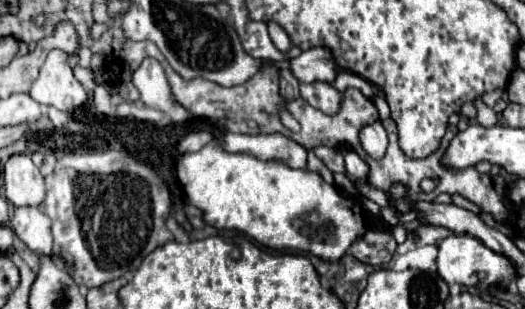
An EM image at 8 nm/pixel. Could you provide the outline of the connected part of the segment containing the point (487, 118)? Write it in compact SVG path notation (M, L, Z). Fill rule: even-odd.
M476 99L474 103L476 103L476 107L478 107L478 123L480 123L482 127L492 127L492 125L498 123L498 115L494 113L494 109L490 109L488 105L484 105L482 99Z

